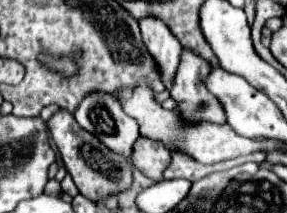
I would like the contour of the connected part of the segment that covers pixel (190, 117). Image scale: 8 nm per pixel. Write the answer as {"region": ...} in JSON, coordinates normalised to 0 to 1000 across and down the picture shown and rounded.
{"region":[[[641,230],[606,408],[592,418],[592,455],[613,474],[613,521],[641,568],[787,577],[787,521],[774,512],[774,484],[711,399],[711,371],[725,362],[718,343],[732,333],[732,296],[697,277],[662,230]]]}

